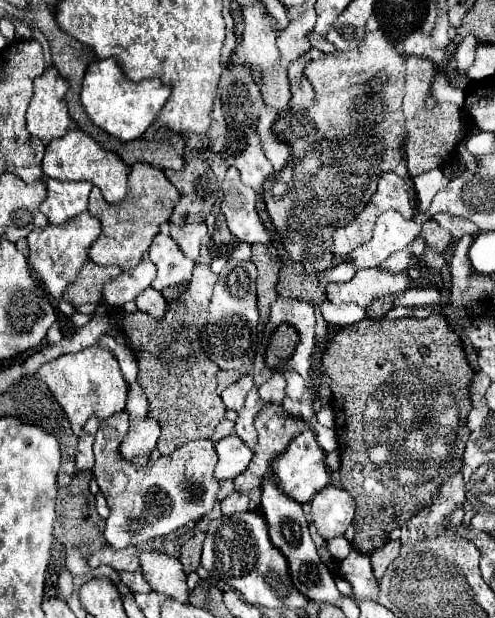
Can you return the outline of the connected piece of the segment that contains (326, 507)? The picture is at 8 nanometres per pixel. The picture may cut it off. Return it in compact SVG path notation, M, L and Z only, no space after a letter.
M329 483L313 497L311 511L317 531L323 535L323 539L331 539L343 535L345 529L351 525L355 501L345 489Z

